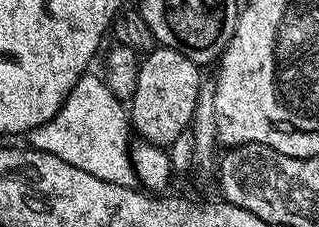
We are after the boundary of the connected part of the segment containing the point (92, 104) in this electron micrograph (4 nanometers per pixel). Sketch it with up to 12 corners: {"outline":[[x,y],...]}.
{"outline":[[98,72],[31,130],[30,148],[134,186],[129,113]]}

